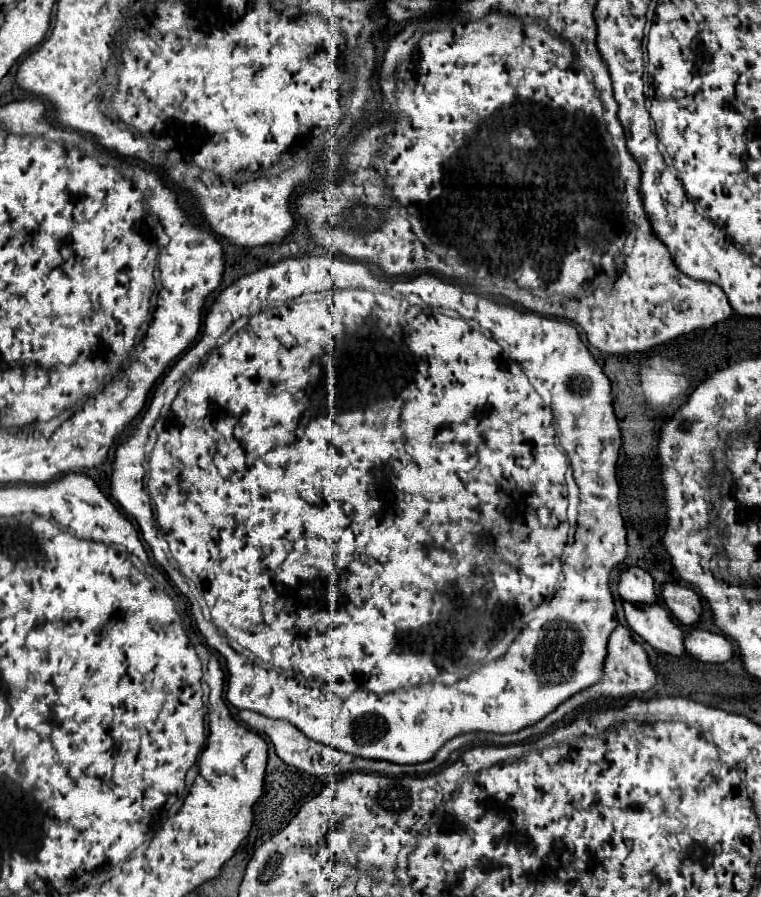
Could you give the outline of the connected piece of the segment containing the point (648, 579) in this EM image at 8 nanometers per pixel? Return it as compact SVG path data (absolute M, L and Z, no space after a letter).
M632 566L620 574L618 592L630 604L650 604L652 606L658 602L658 590L654 586L654 578L650 576L650 572L638 566Z

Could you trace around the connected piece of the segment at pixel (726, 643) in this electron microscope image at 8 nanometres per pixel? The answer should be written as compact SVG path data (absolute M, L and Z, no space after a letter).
M690 628L686 636L686 650L700 662L728 662L736 656L732 642L724 634Z

